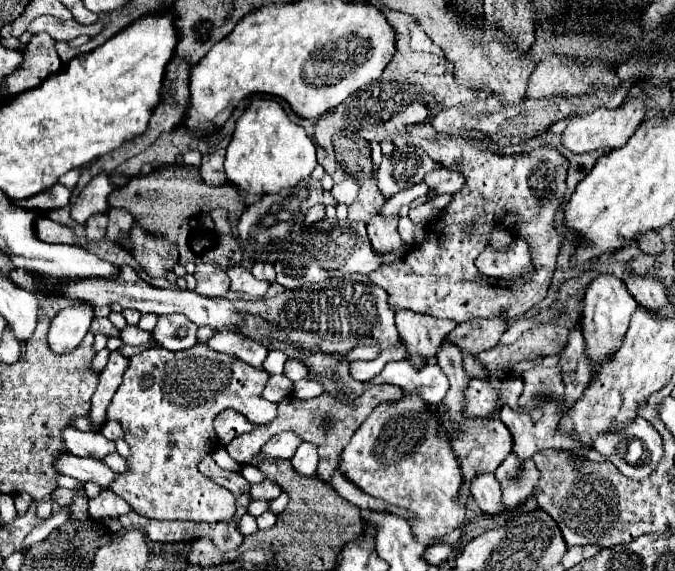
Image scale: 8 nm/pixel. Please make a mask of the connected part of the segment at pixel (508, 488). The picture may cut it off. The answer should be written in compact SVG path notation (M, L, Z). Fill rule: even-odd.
M515 453L507 455L507 459L497 467L495 477L503 491L503 509L511 511L519 507L527 497L531 497L537 481L539 481L539 469L533 463L533 459L519 461Z

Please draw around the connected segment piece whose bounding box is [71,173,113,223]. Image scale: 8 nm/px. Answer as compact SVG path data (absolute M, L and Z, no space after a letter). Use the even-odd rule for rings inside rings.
M99 173L95 175L89 185L79 193L75 205L71 207L71 217L79 223L85 223L93 213L99 211L107 211L109 203L107 197L113 191L113 183L109 179L107 173Z

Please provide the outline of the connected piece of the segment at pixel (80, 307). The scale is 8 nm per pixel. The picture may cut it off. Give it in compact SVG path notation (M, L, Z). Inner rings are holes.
M77 301L77 305L69 305L63 311L59 311L53 317L51 329L49 329L51 349L61 355L75 349L83 341L85 333L89 331L93 313L95 313L95 307L83 301Z

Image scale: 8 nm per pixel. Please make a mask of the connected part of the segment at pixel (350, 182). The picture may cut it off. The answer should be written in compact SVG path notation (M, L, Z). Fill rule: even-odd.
M348 175L343 182L339 183L339 185L335 185L335 187L331 189L333 197L335 197L339 203L345 203L345 205L351 205L351 203L355 201L358 191L359 185L357 184L357 181Z

